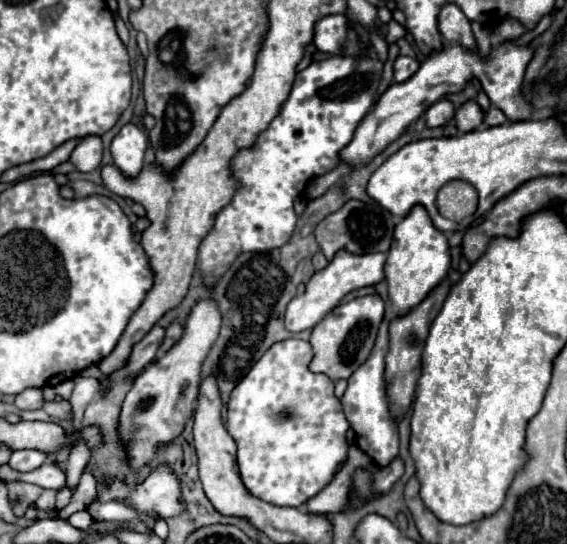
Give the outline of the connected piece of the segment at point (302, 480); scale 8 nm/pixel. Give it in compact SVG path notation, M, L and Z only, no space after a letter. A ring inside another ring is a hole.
M282 340L264 352L262 360L250 368L244 380L232 390L226 428L238 446L238 466L244 486L260 500L276 506L300 508L314 498L330 480L348 454L348 420L340 400L334 396L334 382L326 374L308 370L312 348L304 340Z

